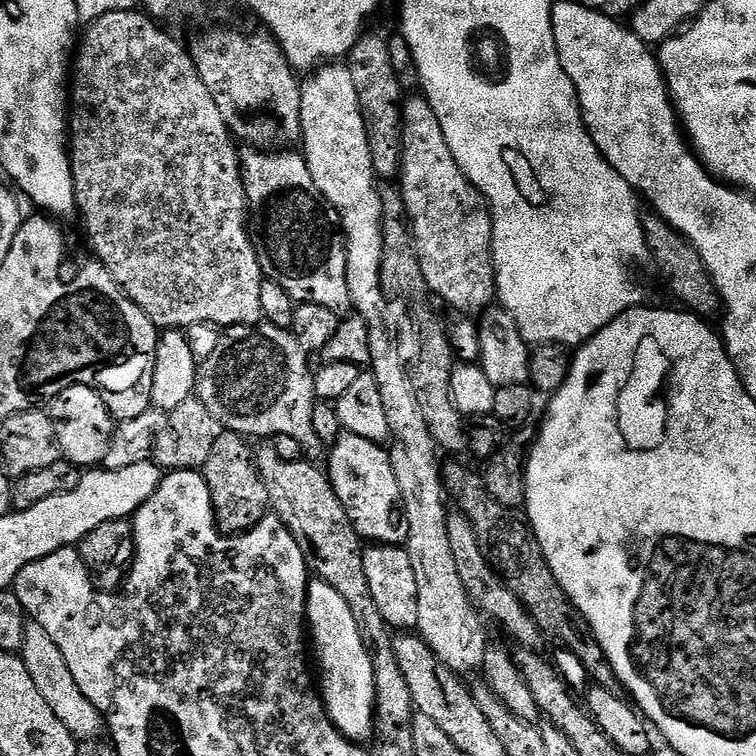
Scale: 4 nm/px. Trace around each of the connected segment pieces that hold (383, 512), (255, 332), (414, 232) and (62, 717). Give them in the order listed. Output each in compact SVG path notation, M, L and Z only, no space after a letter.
M344 432L331 445L326 463L326 475L334 494L342 502L350 522L356 527L361 541L372 544L407 545L410 522L406 518L402 490L394 478L394 466L387 447L358 438L358 434Z
M238 324L235 328L223 329L222 335L224 337L213 346L212 353L205 360L203 357L202 363L199 365L196 377L196 391L194 393L195 399L200 400L202 406L206 406L206 410L210 410L210 414L214 414L214 418L218 418L221 429L238 432L245 438L253 438L252 436L269 436L269 438L285 436L286 438L294 438L294 442L298 442L302 446L305 457L316 458L312 456L316 456L322 451L322 445L318 434L314 434L314 406L318 403L318 396L316 396L316 380L312 377L311 370L308 369L309 353L304 352L302 346L298 346L298 342L292 337L291 331L286 328Z
M423 94L409 95L403 101L400 113L402 154L398 187L427 291L441 296L457 313L479 314L493 307L497 299L496 268L492 265L492 210L487 198L468 181L466 174L462 174L458 162L454 162L450 146L446 146L446 134L442 134L442 126L438 123L438 114L434 114L428 99Z
M31 622L26 624L22 659L26 670L30 670L30 678L34 678L34 686L38 686L38 694L42 694L42 698L46 698L46 706L50 706L54 714L58 714L58 722L62 722L62 726L66 726L66 730L70 730L77 741L97 739L105 727L104 718L90 702L90 698L86 698L82 690L78 690L74 674L70 674L70 666L66 666L66 658L62 658L62 650L54 646L54 638L50 638L50 634L42 630L42 626Z

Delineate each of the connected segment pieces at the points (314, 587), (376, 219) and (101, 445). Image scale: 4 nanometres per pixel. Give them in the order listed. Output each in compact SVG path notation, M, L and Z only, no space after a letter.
M316 578L308 586L308 619L310 644L314 649L314 660L320 663L318 668L318 688L324 698L328 717L334 722L336 729L353 742L371 741L376 723L376 686L374 684L374 666L370 662L370 654L364 645L362 634L358 630L358 622L354 622L354 614L350 606L346 606L346 598L334 590L334 586L325 580Z
M320 66L309 76L312 77L300 85L302 155L308 163L310 178L314 178L314 186L318 186L320 195L338 217L344 239L348 242L346 282L350 286L353 309L365 320L367 315L378 310L386 293L380 282L384 207L380 201L378 177L372 169L362 106L358 102L358 90L354 90L354 78L350 78L350 70L346 66Z
M70 386L52 399L46 411L54 422L54 434L58 434L58 446L63 459L82 470L92 470L103 465L110 450L114 417L96 389L90 386Z

